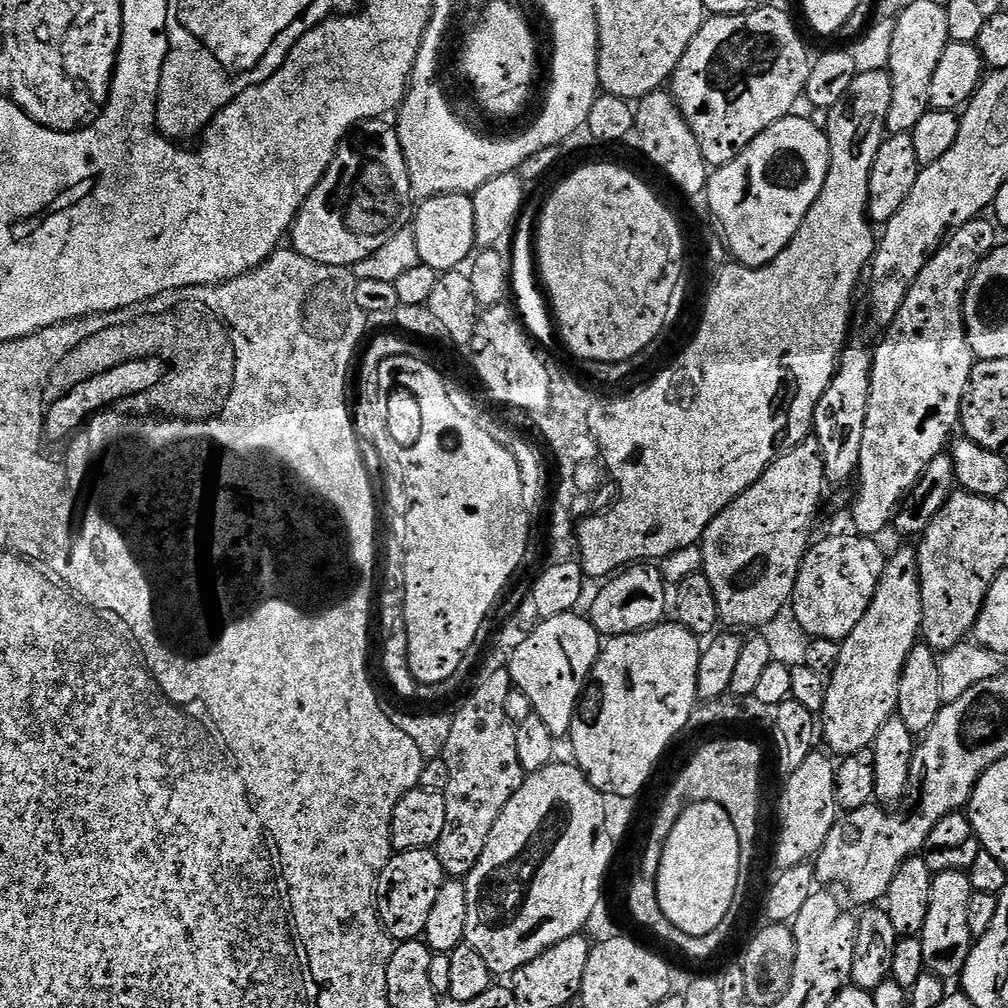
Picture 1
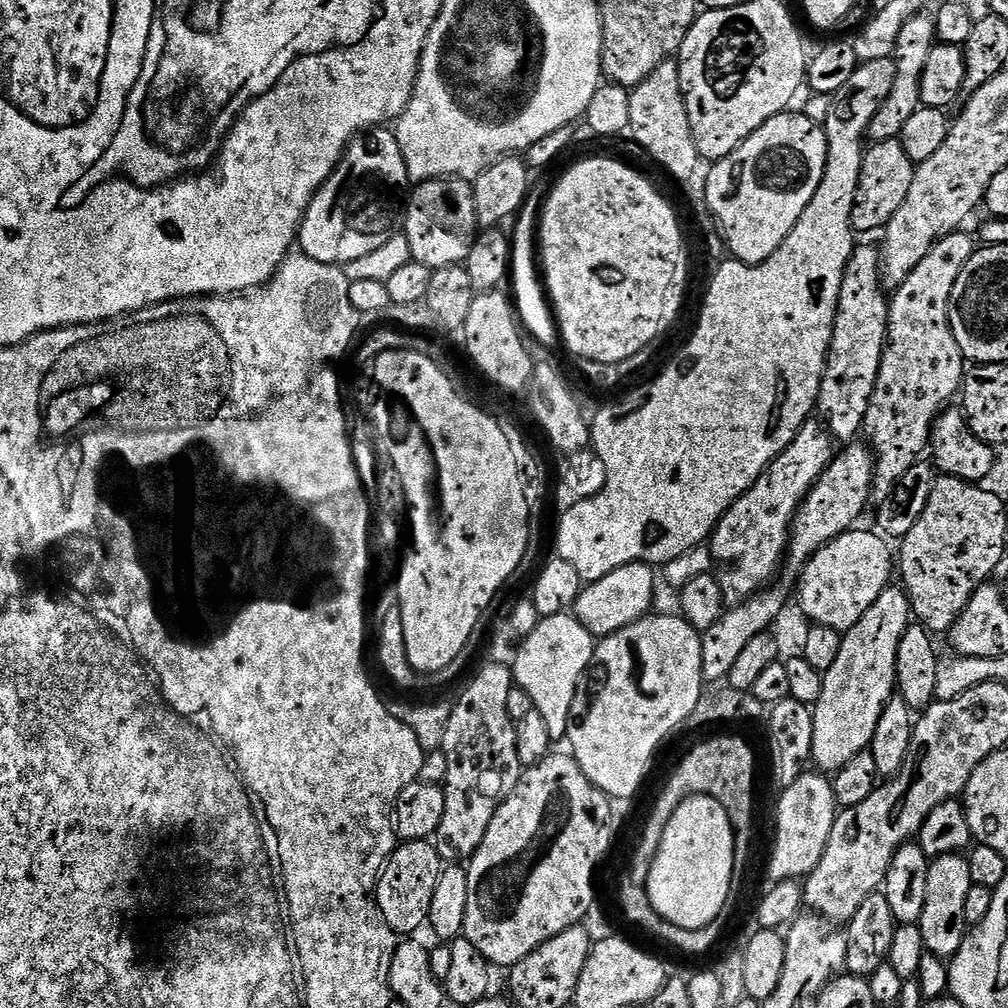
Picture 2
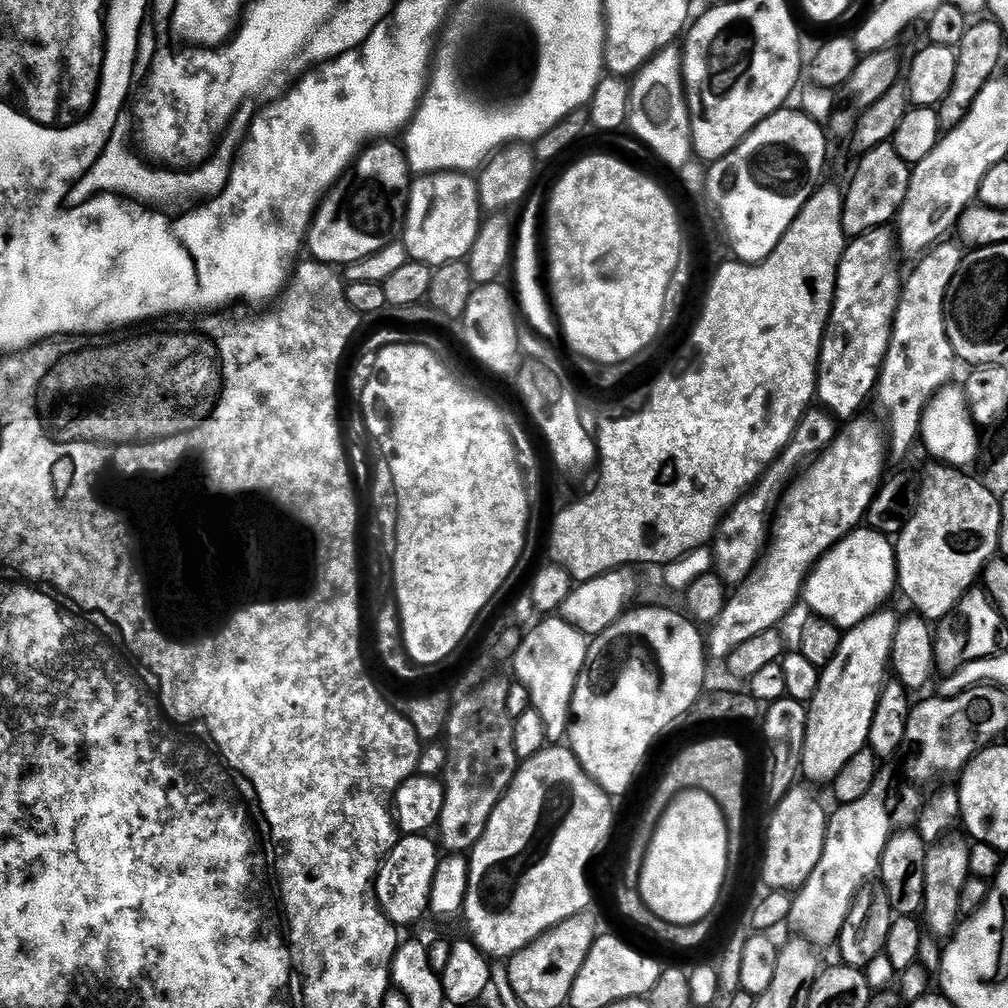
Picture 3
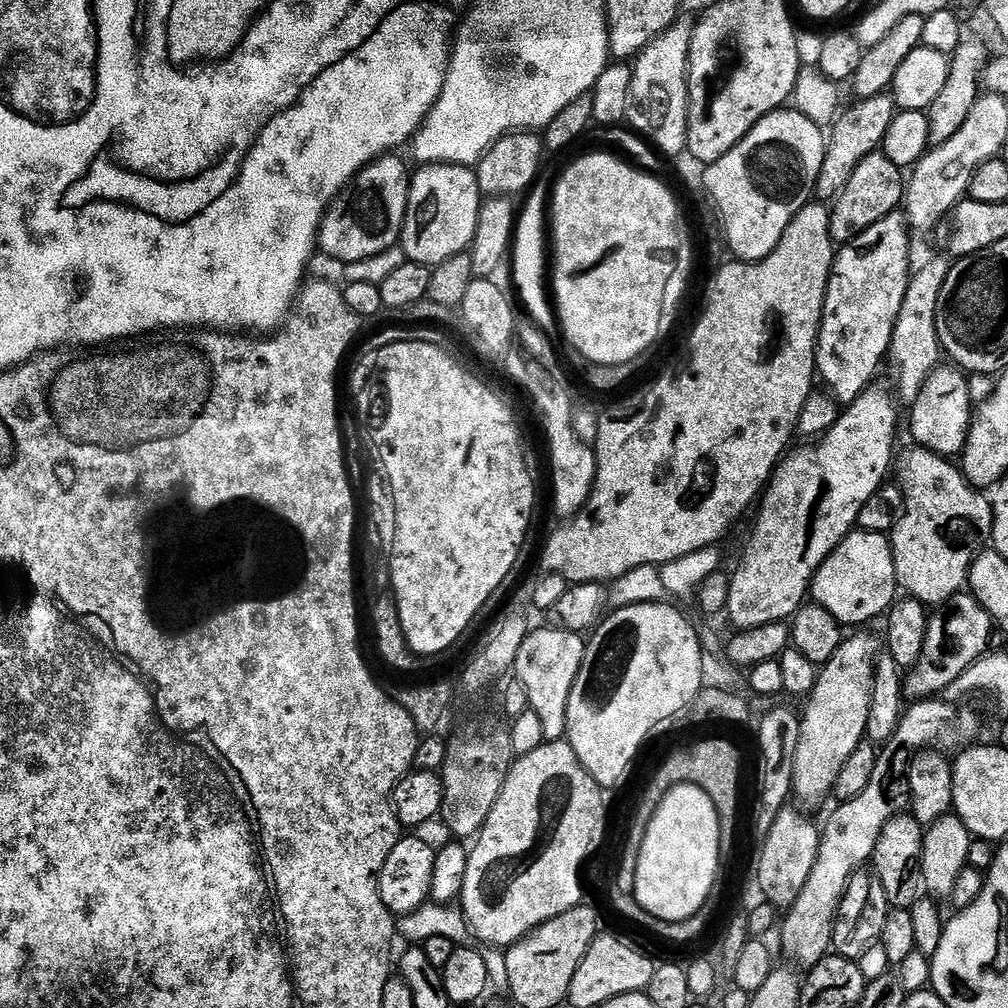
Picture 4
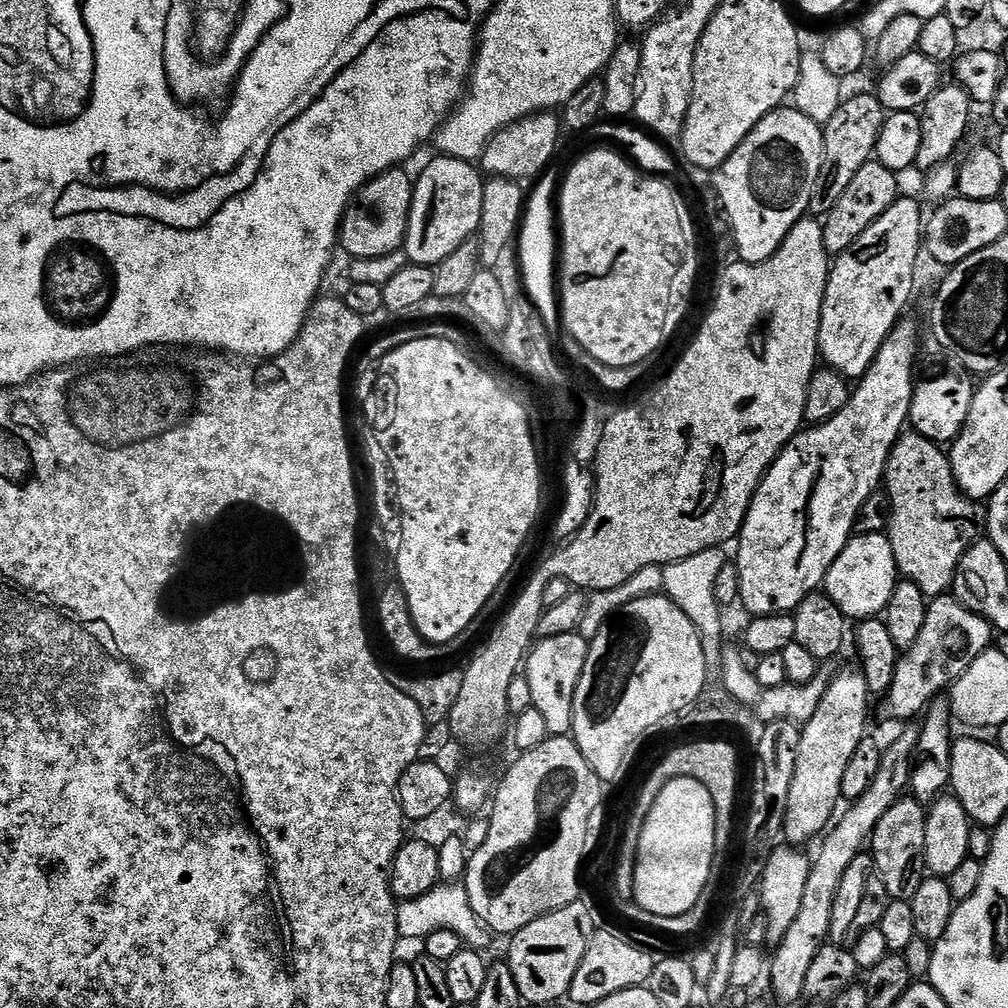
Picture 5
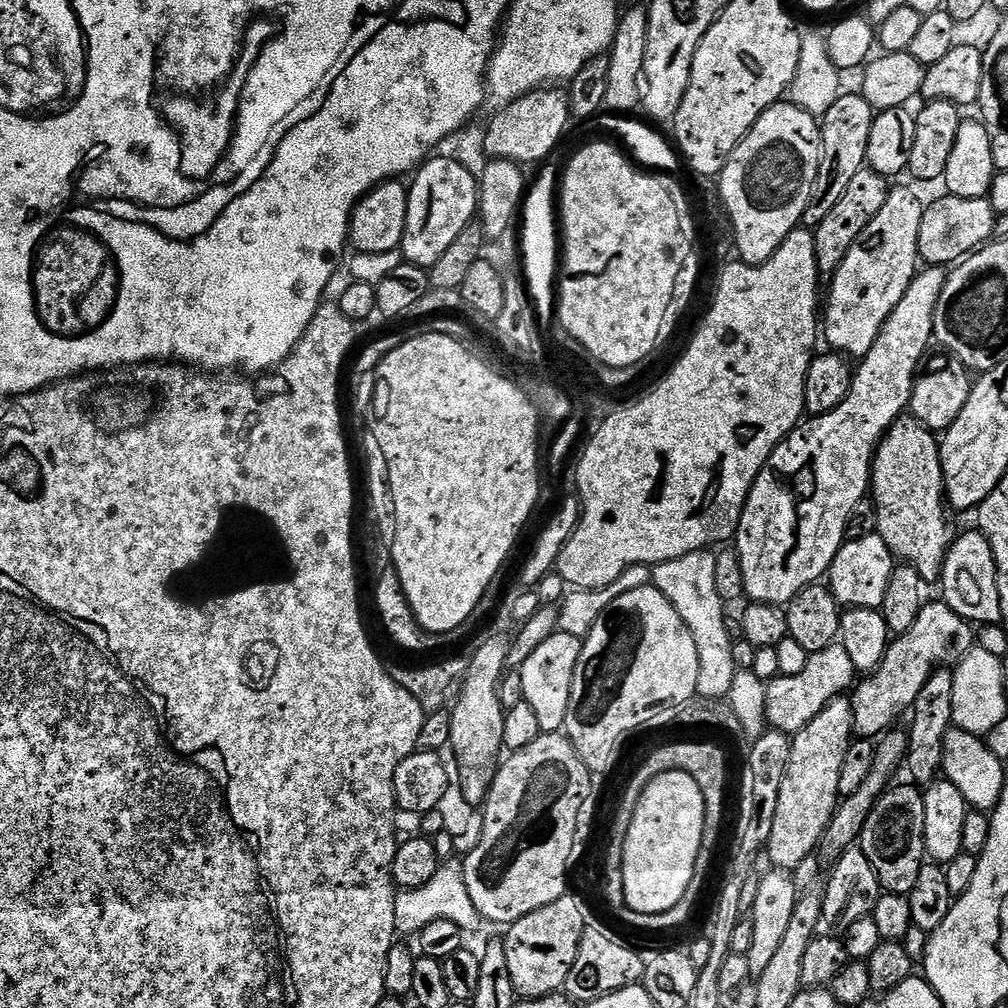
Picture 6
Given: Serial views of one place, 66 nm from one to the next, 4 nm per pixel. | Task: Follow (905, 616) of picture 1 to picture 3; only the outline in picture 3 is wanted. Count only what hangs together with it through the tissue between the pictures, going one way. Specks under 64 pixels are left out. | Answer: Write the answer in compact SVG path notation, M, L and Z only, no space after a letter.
M888 611L875 612L873 616L868 616L858 626L847 629L843 633L832 660L822 668L817 690L807 705L806 742L800 755L800 771L803 779L813 780L813 782L808 781L813 785L824 783L827 785L835 780L838 774L842 774L842 766L846 766L846 762L850 762L850 758L854 758L854 754L858 754L862 749L868 747L870 722L874 722L874 710L878 706L878 698L889 679L892 663L892 643L898 616L897 613Z

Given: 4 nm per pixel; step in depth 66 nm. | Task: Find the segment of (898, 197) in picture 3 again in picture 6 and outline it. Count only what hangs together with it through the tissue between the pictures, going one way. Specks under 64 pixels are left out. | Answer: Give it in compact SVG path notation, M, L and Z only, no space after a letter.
M866 166L858 170L858 174L854 174L842 198L838 198L838 202L830 209L830 214L826 214L826 218L822 218L820 225L814 229L821 277L831 278L835 275L838 266L842 266L842 258L846 258L850 246L854 246L858 234L862 234L862 230L866 230L866 226L870 226L870 222L874 222L874 217L882 211L889 191L889 177L878 174L873 168Z

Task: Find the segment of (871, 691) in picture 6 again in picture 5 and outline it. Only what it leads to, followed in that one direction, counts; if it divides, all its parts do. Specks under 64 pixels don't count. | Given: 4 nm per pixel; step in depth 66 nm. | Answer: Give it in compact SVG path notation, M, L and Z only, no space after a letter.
M945 594L935 597L928 605L926 622L922 622L918 638L912 646L903 649L897 659L892 685L882 700L885 714L892 720L912 722L916 715L919 717L925 711L932 699L955 684L970 662L978 658L978 654L982 654L993 640L992 625L978 614L966 610L955 596Z

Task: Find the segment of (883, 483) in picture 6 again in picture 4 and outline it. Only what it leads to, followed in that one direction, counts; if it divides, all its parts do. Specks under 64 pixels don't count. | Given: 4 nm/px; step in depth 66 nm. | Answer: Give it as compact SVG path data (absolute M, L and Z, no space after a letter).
M911 446L904 453L899 453L898 459L894 464L894 480L900 490L900 495L904 497L904 513L902 518L896 527L892 529L890 533L890 539L892 541L892 557L894 558L894 570L896 571L896 583L901 589L904 588L909 597L914 600L920 600L925 606L943 606L952 599L953 596L957 595L967 585L968 582L968 570L974 558L980 552L985 551L986 545L991 541L992 538L992 502L991 499L983 491L977 490L969 484L966 477L964 477L963 471L959 467L956 468L951 459L939 456L936 452L931 452L925 448L919 446Z

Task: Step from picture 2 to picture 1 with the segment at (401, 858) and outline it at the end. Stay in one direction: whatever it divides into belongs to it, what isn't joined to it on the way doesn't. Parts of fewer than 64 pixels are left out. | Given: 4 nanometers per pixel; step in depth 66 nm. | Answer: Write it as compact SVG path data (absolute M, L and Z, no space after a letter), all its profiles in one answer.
M428 848L395 853L388 861L382 878L384 885L378 911L389 936L397 943L419 939L427 931L430 911L446 879L441 860L433 849Z

